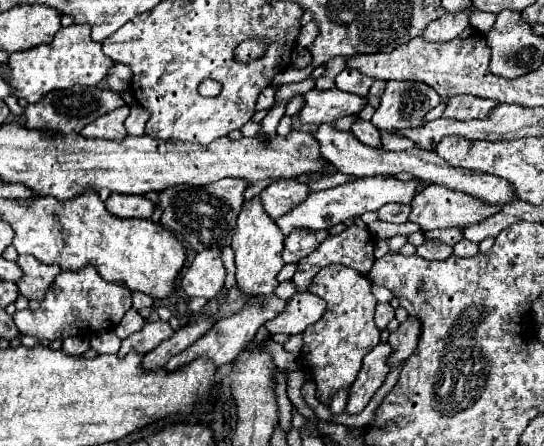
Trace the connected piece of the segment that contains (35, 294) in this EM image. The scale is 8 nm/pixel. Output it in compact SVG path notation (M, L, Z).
M18 256L16 264L22 268L22 278L16 282L20 294L28 300L42 302L60 268L56 264L40 264L32 256Z

